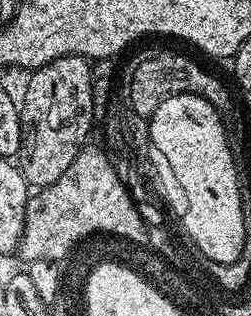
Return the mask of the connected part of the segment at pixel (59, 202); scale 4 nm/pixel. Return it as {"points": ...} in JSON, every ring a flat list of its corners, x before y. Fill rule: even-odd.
{"points":[[93,143,84,144,73,165,69,165,53,185,38,188,28,198,17,255,27,263,38,259,63,261,68,258,67,249,74,240,97,229,143,239,147,221,134,207,135,203,110,159]]}

